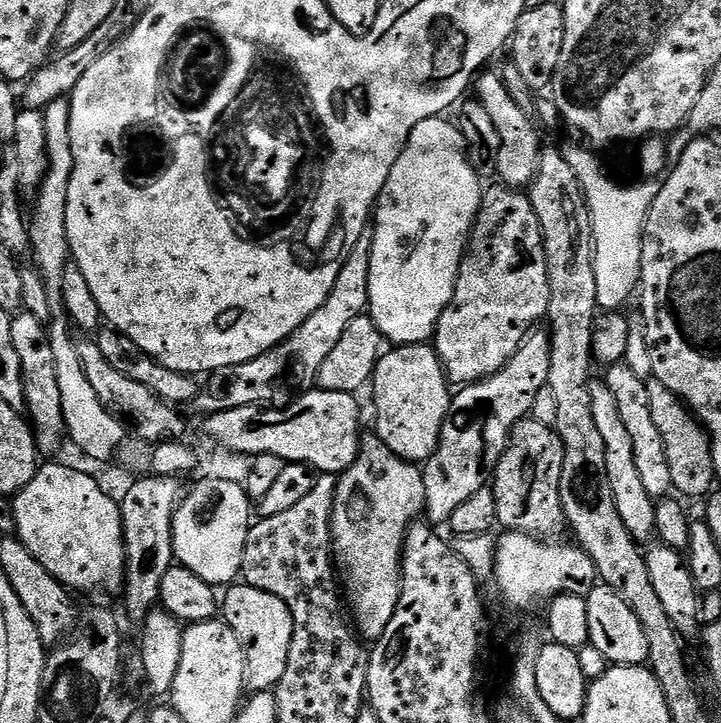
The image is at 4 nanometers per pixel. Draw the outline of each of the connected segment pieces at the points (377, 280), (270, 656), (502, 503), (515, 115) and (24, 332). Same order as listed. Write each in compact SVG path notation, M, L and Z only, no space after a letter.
M435 116L429 120L418 122L418 126L414 126L414 130L410 130L410 138L406 142L402 154L398 154L398 162L394 162L394 170L390 170L390 178L386 178L386 186L382 190L380 199L376 201L374 227L372 229L373 248L370 254L369 300L366 312L372 317L374 326L378 328L381 337L389 345L423 344L433 339L438 318L442 318L442 310L446 310L446 306L456 289L456 279L458 278L460 263L464 257L464 249L468 247L468 237L472 231L472 224L475 222L480 209L480 197L482 195L480 180L481 177L473 170L472 164L468 161L468 148L465 145L464 136L453 121L451 124L448 118Z
M236 582L222 596L222 619L234 630L244 655L244 683L249 693L267 692L286 674L286 658L290 658L290 642L294 638L294 618L290 606L258 586Z
M533 418L519 420L512 427L512 436L490 480L497 525L509 532L524 532L537 538L563 537L560 536L566 532L564 507L560 501L563 469L564 447L555 427Z
M484 70L479 73L474 84L474 92L480 104L486 108L486 114L490 114L490 119L498 130L500 149L496 155L494 172L495 175L498 174L504 179L501 181L507 187L524 190L531 185L533 178L536 177L536 163L540 160L542 141L524 114L525 109L508 93L503 75L499 71L488 71Z
M20 310L12 317L10 334L14 337L14 351L22 362L22 386L26 390L24 407L27 419L32 425L32 432L36 436L36 447L43 455L44 452L48 455L45 457L55 457L52 455L66 444L66 431L53 347L48 337L48 324L34 318L34 314Z

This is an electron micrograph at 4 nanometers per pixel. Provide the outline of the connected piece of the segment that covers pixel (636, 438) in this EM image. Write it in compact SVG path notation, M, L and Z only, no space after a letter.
M617 362L607 369L603 377L606 386L614 393L618 411L622 413L622 422L630 433L630 442L634 442L634 466L638 466L638 474L642 477L642 486L646 486L646 494L653 498L664 498L673 491L670 478L670 466L666 462L666 446L662 442L662 434L658 434L658 425L650 415L650 394L647 383L638 378L625 362Z

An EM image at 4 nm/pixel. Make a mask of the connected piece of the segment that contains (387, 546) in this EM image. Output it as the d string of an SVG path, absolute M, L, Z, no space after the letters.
M361 435L360 453L346 471L339 473L332 503L334 567L361 641L382 638L386 626L390 626L390 618L394 618L394 610L398 610L404 538L408 527L421 519L425 502L421 465L393 454L379 436Z

